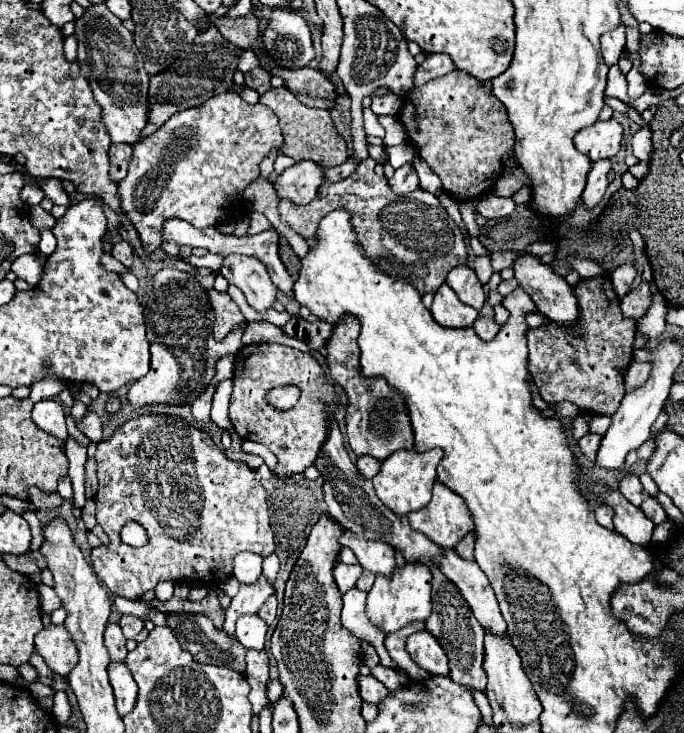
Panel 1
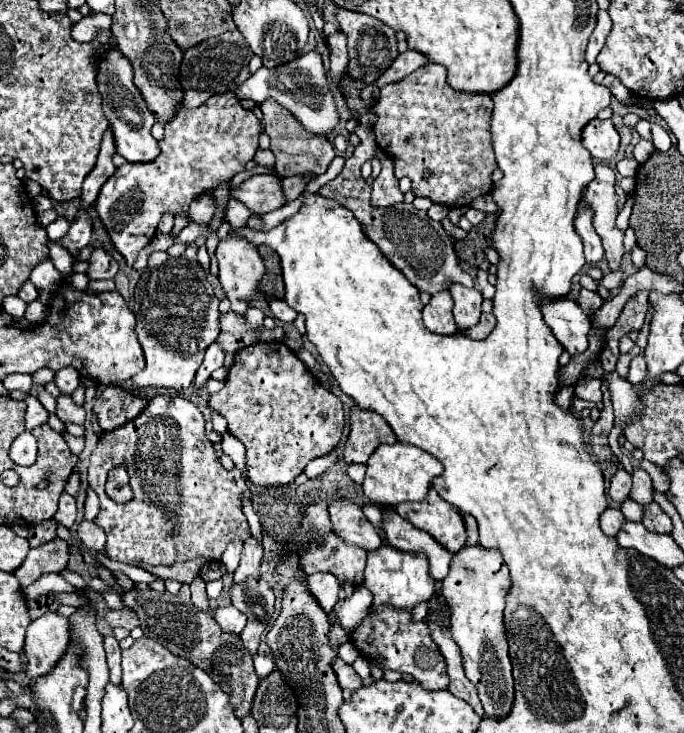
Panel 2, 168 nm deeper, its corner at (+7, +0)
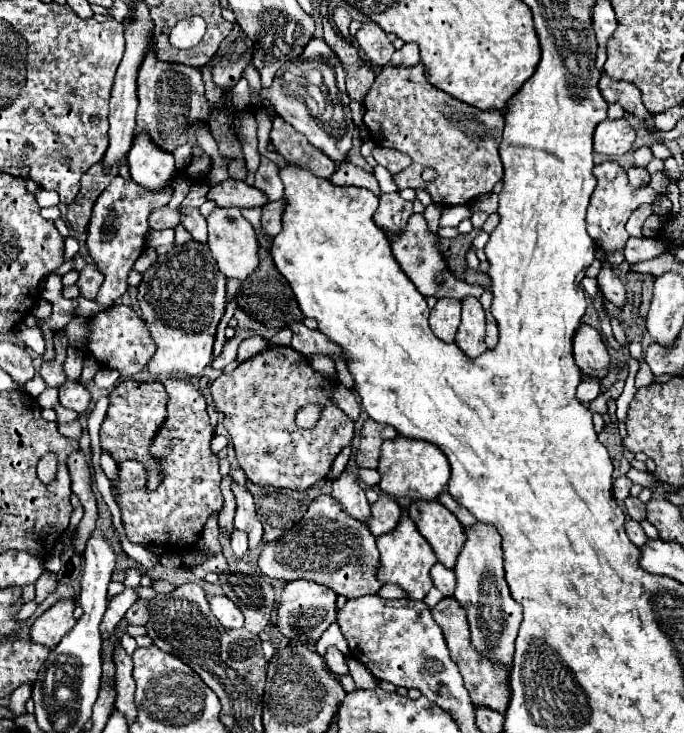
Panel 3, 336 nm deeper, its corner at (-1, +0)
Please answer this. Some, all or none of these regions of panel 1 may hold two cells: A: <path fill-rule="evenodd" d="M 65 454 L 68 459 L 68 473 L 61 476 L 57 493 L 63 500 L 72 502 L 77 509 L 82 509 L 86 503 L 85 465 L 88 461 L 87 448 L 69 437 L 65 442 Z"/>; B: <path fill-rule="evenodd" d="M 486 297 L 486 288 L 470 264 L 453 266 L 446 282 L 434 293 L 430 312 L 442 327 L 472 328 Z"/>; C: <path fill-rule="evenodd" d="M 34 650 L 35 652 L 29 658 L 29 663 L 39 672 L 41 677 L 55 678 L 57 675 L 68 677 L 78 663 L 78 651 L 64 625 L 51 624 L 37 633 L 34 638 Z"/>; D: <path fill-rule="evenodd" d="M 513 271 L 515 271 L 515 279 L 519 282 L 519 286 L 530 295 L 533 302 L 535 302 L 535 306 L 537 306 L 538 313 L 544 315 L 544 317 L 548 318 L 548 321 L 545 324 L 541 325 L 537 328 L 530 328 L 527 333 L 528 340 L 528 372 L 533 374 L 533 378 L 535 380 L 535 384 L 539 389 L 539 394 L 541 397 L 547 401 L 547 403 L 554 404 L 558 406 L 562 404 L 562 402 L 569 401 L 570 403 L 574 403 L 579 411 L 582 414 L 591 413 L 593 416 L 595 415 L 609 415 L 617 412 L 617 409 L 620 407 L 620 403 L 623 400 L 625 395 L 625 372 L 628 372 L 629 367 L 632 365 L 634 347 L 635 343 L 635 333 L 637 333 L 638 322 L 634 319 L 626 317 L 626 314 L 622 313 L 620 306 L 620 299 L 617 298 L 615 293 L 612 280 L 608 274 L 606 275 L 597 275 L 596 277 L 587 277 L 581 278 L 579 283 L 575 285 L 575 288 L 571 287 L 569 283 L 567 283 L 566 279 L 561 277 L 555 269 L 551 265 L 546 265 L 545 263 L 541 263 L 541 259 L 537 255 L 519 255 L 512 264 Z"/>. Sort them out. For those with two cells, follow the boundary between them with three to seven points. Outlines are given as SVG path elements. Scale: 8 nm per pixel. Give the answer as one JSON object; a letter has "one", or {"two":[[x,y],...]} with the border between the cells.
{"A":{"two":[[66,473],[71,482],[72,501]]},"B":{"two":[[446,282],[463,302],[470,304],[478,311]]},"C":{"two":[[35,652],[46,663],[57,674]]},"D":{"two":[[574,288],[578,311],[575,323],[563,325],[548,320]]}}

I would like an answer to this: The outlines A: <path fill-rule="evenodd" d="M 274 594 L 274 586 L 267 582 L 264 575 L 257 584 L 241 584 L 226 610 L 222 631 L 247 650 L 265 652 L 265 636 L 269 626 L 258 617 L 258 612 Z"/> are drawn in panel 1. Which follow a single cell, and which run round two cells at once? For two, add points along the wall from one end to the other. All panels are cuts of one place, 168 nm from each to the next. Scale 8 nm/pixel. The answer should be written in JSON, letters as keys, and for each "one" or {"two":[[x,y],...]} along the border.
{"A":{"two":[[257,615],[244,615],[236,621],[236,639]]}}

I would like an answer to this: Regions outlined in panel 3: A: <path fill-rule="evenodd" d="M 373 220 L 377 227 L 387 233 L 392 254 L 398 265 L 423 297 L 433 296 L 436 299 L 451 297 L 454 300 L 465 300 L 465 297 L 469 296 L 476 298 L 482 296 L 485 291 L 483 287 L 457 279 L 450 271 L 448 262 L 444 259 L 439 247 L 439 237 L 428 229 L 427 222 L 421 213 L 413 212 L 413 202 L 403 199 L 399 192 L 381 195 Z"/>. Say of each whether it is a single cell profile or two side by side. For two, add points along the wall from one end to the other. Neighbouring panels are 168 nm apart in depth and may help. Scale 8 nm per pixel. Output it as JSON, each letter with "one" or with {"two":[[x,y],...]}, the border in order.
{"A":{"two":[[412,211],[400,231],[391,234],[387,233]]}}

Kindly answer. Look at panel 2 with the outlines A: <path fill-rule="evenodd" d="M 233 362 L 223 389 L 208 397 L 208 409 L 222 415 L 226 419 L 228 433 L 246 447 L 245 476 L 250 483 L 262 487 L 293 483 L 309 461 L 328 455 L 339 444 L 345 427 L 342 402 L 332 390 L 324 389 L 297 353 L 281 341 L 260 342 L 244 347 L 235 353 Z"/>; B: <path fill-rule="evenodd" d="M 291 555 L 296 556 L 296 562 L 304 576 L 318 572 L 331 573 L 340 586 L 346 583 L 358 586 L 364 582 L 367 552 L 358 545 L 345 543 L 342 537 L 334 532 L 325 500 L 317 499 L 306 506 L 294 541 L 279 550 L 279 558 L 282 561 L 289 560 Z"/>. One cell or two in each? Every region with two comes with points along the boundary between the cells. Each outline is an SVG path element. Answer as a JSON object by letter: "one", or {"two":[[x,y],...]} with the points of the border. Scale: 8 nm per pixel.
{"A":"one","B":"one"}

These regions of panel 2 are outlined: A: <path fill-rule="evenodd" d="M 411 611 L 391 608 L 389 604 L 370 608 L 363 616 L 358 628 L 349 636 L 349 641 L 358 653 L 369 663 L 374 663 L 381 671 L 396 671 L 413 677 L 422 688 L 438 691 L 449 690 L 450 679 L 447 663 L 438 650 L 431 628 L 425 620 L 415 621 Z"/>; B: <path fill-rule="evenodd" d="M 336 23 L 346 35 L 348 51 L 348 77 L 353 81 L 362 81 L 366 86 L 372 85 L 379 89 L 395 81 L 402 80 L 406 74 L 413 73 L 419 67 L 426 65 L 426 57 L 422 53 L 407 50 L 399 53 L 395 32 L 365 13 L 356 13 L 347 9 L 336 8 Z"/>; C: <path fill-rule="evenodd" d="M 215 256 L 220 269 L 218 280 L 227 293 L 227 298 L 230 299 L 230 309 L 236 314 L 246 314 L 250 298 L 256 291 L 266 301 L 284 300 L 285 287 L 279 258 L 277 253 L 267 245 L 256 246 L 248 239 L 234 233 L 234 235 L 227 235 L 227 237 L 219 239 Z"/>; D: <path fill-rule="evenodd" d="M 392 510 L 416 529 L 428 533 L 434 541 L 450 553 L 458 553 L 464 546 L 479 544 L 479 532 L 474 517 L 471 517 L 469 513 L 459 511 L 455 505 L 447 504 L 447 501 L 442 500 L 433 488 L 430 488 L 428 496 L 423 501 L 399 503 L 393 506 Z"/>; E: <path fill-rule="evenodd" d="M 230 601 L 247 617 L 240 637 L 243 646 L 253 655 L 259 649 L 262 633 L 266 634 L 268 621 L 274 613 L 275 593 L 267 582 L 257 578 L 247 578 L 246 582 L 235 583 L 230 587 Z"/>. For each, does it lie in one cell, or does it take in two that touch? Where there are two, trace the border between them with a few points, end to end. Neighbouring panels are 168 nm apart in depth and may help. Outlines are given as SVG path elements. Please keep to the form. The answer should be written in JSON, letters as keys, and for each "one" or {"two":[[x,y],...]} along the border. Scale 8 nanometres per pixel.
{"A":"one","B":{"two":[[399,54],[377,78],[374,85]]},"C":{"two":[[257,246],[256,249],[261,256],[263,271],[258,279],[256,290]]},"D":{"two":[[460,511],[459,514],[466,531],[465,545]]},"E":"one"}

